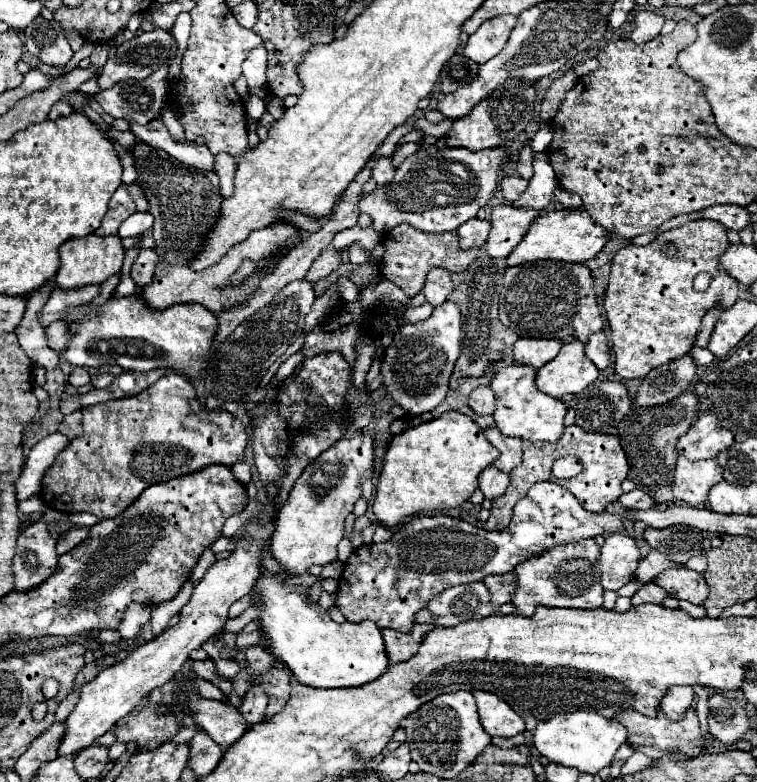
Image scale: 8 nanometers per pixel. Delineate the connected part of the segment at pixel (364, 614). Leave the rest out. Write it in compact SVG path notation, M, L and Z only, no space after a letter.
M537 482L527 496L517 502L511 524L501 532L489 532L443 514L415 516L395 532L393 540L357 548L345 564L335 604L349 622L371 620L381 630L391 628L407 634L415 624L415 614L427 608L431 598L451 586L481 582L491 574L513 572L525 558L543 554L557 544L595 538L597 534L609 536L623 528L623 516L587 512L563 486Z

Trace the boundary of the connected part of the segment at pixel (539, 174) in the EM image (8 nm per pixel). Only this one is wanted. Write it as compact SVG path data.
M545 152L535 154L535 164L533 164L533 178L529 180L527 190L523 196L515 202L517 208L533 208L533 210L545 210L545 206L553 200L553 190L557 186L555 172L551 168L551 162Z

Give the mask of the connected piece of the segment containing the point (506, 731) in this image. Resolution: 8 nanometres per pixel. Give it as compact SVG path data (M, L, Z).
M473 692L479 708L479 718L487 734L511 738L525 730L523 718L497 694L493 692Z

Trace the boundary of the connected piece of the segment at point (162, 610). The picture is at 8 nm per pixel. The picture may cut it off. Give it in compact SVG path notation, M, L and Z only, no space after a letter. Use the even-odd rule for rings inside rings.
M185 582L185 586L179 590L179 594L167 602L161 602L161 604L155 604L153 610L151 610L151 632L153 632L153 638L159 636L163 632L163 628L167 628L169 620L179 614L179 610L189 602L189 596L193 592L193 584L191 582Z

